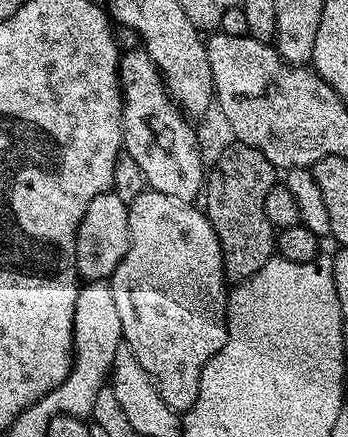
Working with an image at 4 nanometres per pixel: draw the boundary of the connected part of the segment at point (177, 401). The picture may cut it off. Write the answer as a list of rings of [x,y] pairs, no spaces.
[[[144,192],[128,202],[127,255],[123,255],[111,278],[115,308],[119,310],[124,344],[135,351],[135,359],[139,359],[143,371],[151,375],[163,403],[178,411],[189,411],[199,395],[203,367],[219,352],[223,343],[227,343],[227,282],[223,255],[209,218],[196,204],[171,199],[162,193]]]

